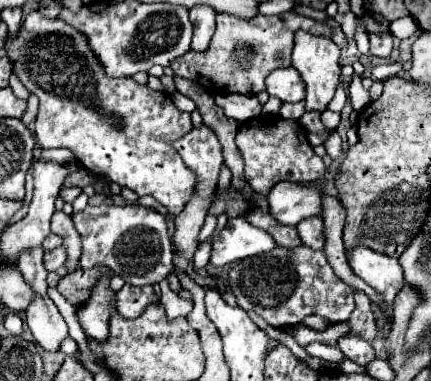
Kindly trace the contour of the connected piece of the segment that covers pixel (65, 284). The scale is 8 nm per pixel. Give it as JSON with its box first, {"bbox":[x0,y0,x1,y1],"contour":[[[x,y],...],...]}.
{"bbox":[57,267,103,305],"contour":[[[93,267],[93,269],[77,269],[75,273],[69,273],[61,277],[57,289],[59,293],[71,303],[71,305],[81,305],[87,297],[91,287],[97,283],[97,279],[103,275],[103,267]]]}

